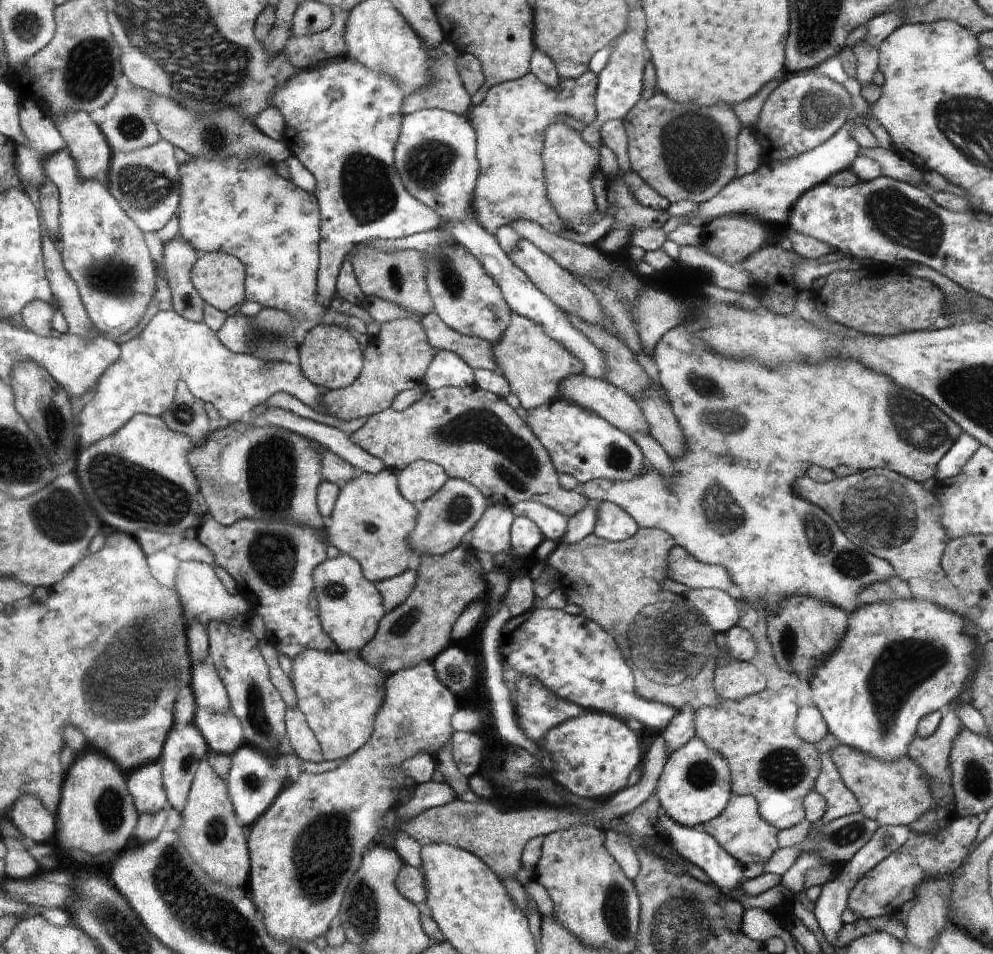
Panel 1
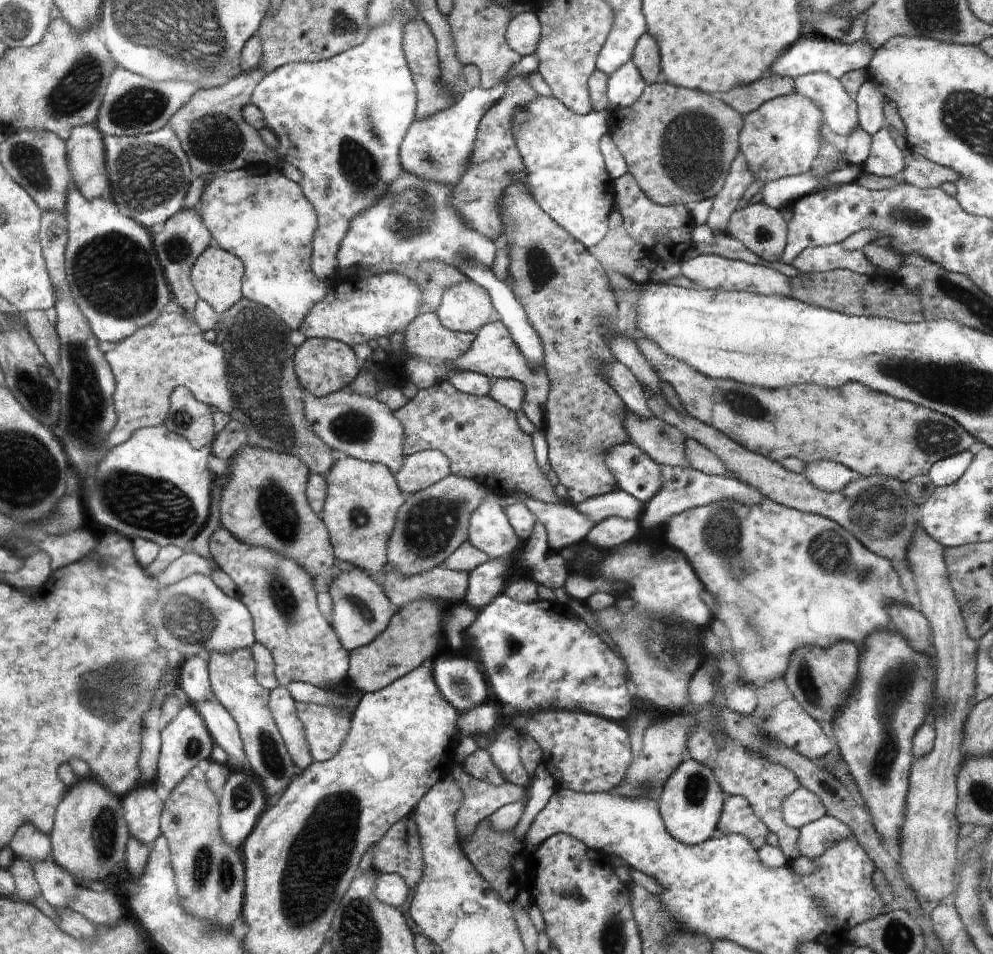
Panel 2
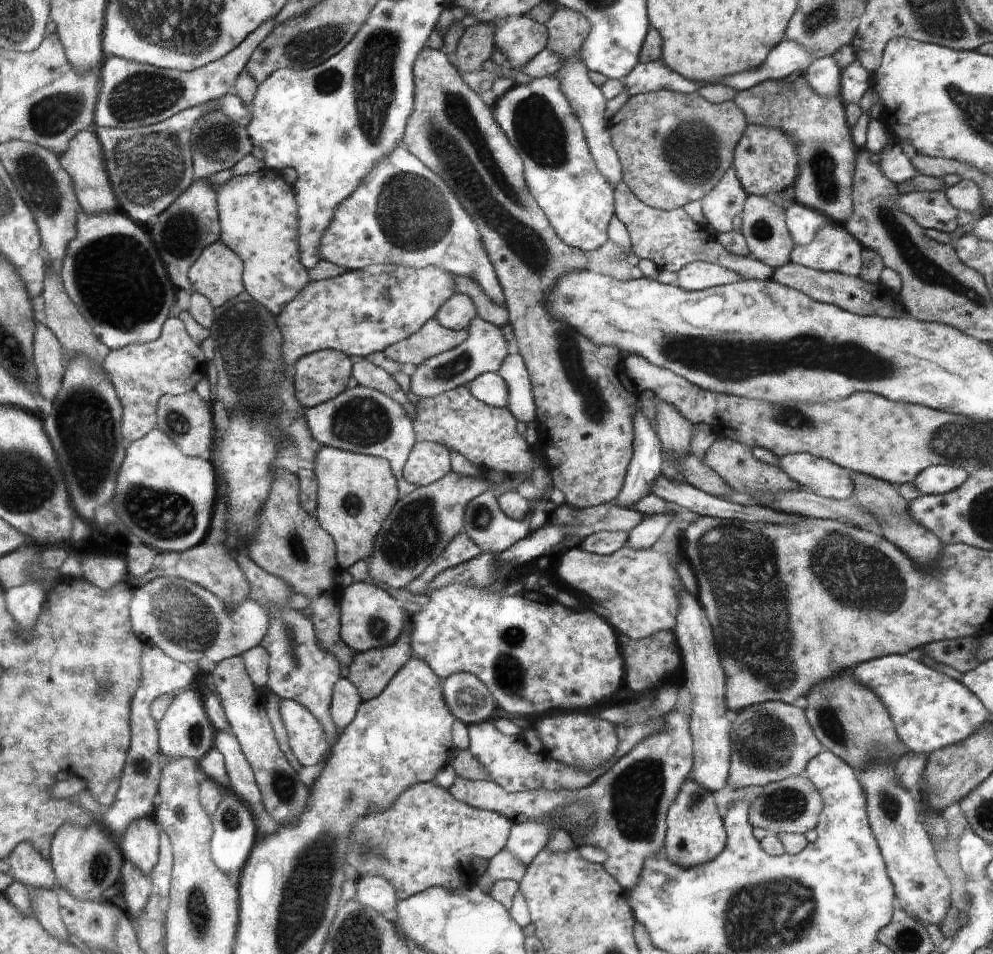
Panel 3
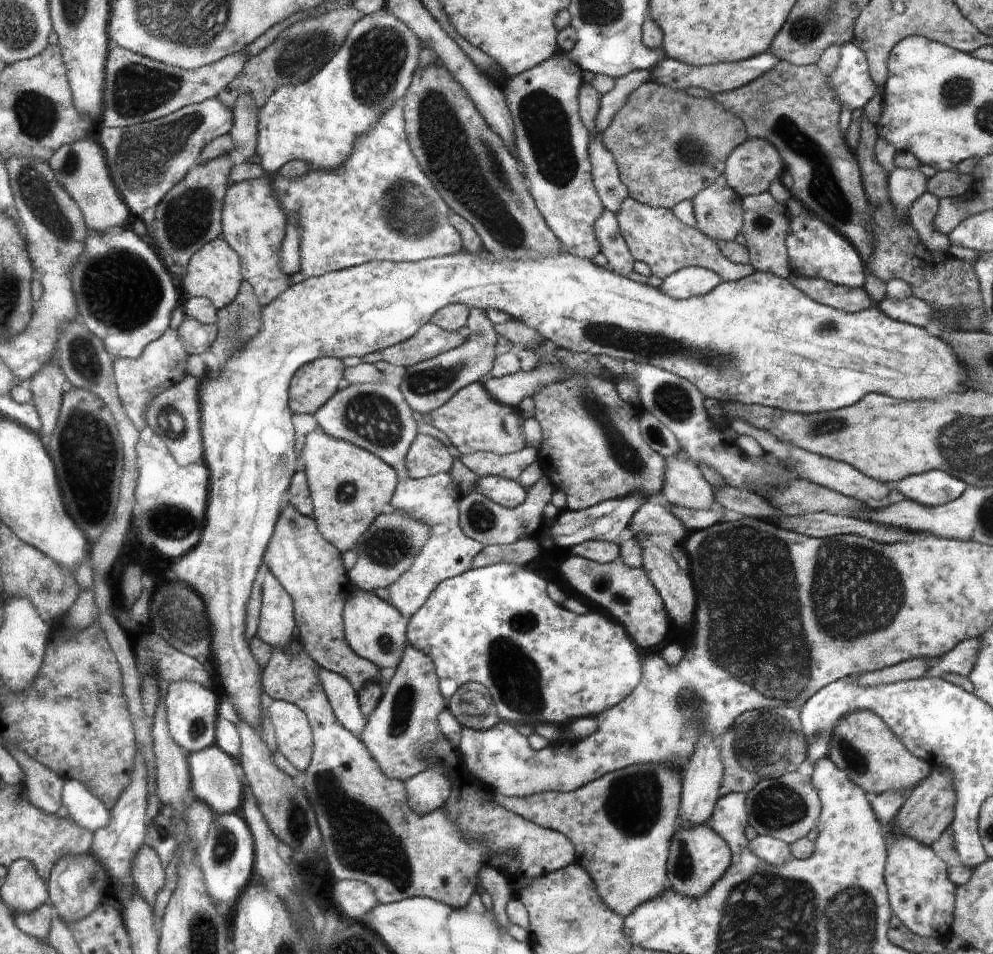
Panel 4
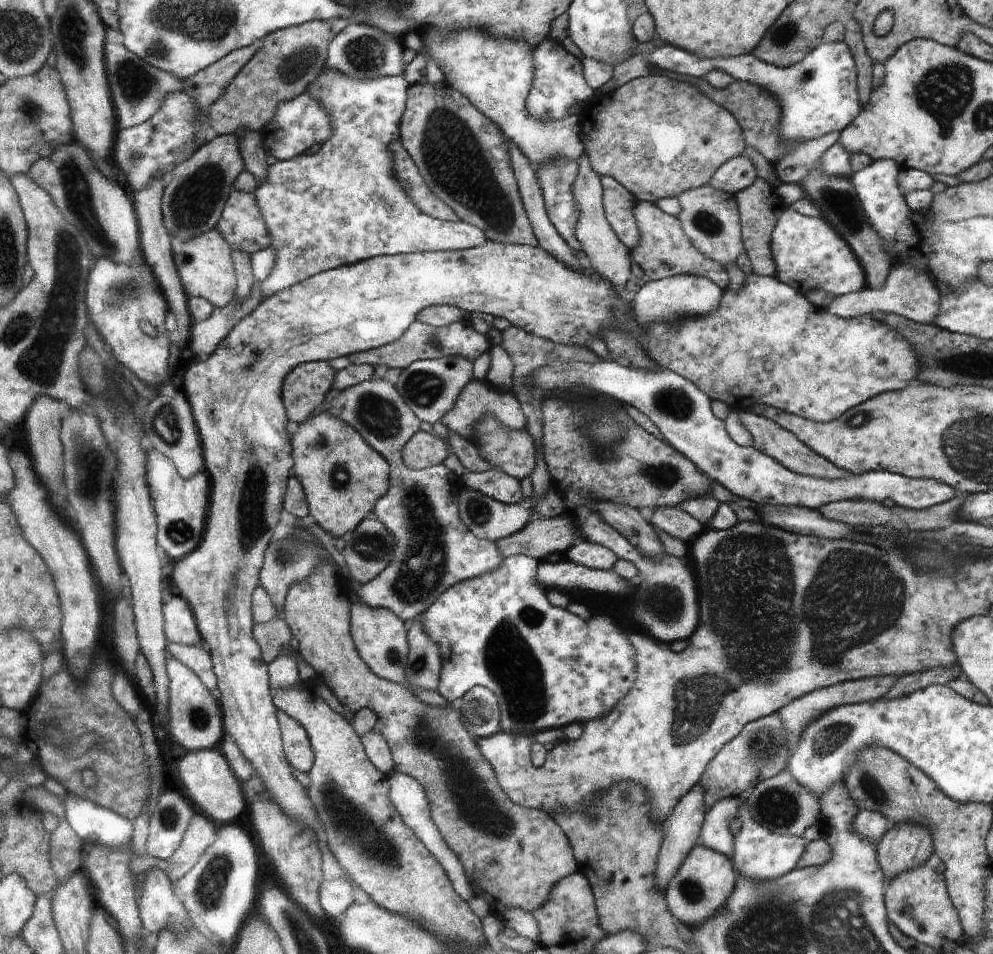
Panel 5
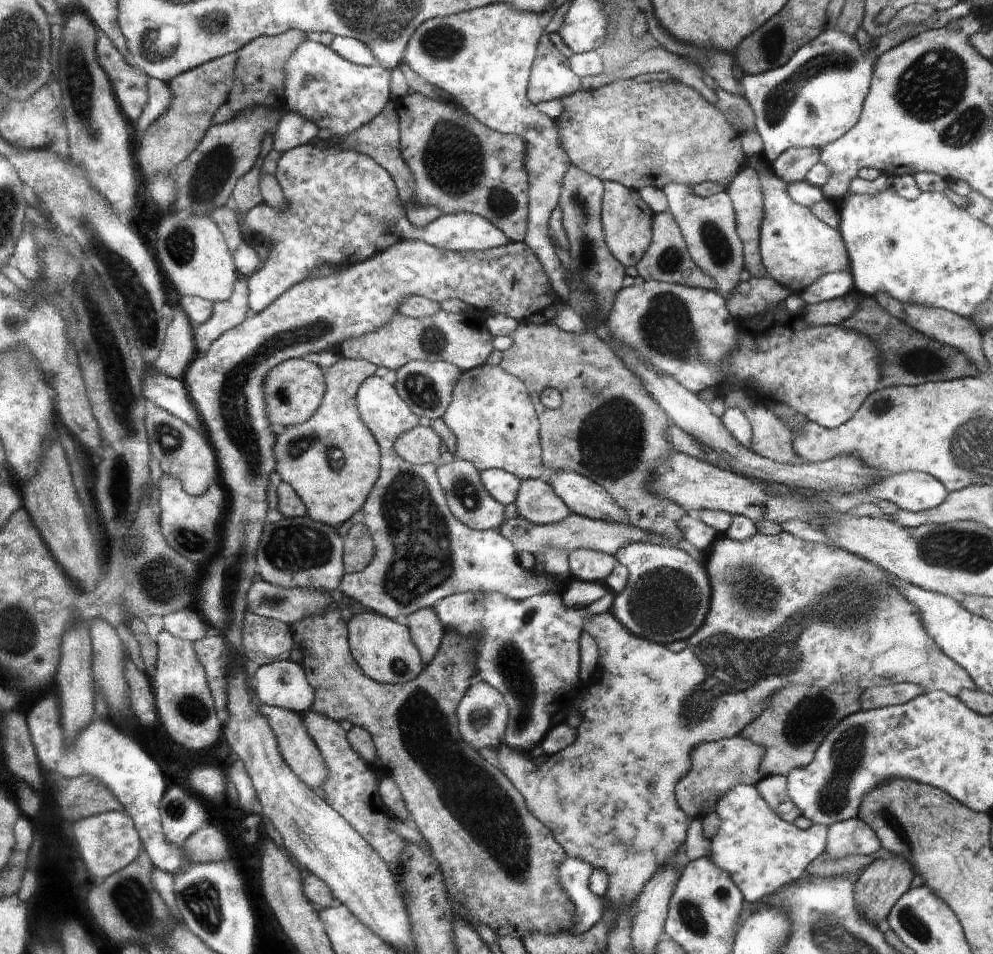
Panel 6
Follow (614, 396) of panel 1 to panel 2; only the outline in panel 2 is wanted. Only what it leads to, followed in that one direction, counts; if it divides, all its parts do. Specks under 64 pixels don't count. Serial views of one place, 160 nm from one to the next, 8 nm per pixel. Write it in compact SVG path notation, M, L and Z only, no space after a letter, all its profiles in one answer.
M627 410L623 414L627 434L660 466L690 467L685 457L682 432L654 415L641 417Z

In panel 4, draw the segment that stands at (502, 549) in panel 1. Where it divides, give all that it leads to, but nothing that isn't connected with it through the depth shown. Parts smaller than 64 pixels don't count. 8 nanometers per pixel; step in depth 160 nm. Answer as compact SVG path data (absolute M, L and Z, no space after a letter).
M542 475L539 480L527 489L527 498L520 506L512 508L500 506L492 502L487 496L472 491L462 496L459 502L459 523L471 539L488 545L509 545L523 538L534 537L543 527L543 510L551 502L555 487L547 476Z

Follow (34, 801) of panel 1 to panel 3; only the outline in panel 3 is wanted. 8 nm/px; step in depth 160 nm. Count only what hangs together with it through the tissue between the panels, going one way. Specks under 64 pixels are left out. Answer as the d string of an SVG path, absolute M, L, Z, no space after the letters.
M22 841L9 858L12 876L28 886L52 889L58 884L58 875L51 859L36 848L35 842Z

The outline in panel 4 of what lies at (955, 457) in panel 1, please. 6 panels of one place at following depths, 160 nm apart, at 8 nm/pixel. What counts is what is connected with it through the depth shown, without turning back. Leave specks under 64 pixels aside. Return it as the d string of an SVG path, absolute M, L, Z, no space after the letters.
M941 470L909 476L897 482L897 488L906 499L924 506L943 505L954 501L967 490L967 483Z

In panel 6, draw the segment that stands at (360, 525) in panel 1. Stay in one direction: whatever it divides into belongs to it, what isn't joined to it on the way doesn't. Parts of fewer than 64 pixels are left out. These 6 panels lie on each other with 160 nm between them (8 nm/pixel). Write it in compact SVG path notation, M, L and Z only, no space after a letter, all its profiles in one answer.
M341 356L336 364L326 369L327 395L323 398L323 405L319 407L319 411L303 425L288 426L284 433L276 434L276 475L280 482L290 484L298 492L299 498L307 506L307 517L317 522L338 527L338 524L350 520L352 514L367 503L368 492L371 492L379 481L379 474L382 472L382 452L371 428L364 423L357 404L360 386L376 371L374 363Z

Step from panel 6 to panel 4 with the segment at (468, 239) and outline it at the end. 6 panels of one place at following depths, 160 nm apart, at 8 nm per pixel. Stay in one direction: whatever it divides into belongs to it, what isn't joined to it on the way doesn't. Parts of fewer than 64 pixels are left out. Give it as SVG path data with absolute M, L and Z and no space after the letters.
M403 98L383 114L377 128L359 138L355 152L337 169L322 173L307 172L301 178L284 177L280 173L266 174L272 190L287 211L288 224L296 215L302 238L302 270L308 277L319 277L341 271L368 261L414 262L432 257L455 255L462 252L462 237L448 220L450 207L427 173L419 165L407 138Z

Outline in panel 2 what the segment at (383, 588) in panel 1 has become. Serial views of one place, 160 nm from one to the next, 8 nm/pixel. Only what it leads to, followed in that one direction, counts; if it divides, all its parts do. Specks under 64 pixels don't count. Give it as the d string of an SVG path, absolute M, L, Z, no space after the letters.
M443 565L413 575L388 568L383 585L388 598L397 607L412 601L423 601L426 597L456 604L466 596L469 579L467 572L453 571Z

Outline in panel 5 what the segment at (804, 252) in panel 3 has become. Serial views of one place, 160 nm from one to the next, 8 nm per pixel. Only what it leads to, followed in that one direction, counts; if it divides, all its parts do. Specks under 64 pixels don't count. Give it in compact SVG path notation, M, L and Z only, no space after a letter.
M791 207L784 210L771 237L771 254L778 272L775 277L805 296L812 290L824 290L833 296L842 296L869 287L867 272L851 244L826 218L811 218Z

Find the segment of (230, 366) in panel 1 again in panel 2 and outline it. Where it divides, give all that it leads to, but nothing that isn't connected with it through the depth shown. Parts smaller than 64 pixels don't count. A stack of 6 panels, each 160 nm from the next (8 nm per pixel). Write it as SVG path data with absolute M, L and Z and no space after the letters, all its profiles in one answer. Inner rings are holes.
M183 311L164 312L154 324L146 325L107 352L116 375L118 418L107 442L109 449L130 440L139 429L162 425L170 409L171 393L179 386L189 388L200 402L231 414L235 399L227 387L226 352L220 345L206 341L203 333ZM348 388L317 397L303 390L303 409L313 431L336 455L386 465L393 473L403 461L405 432L390 407L376 398L350 392Z

